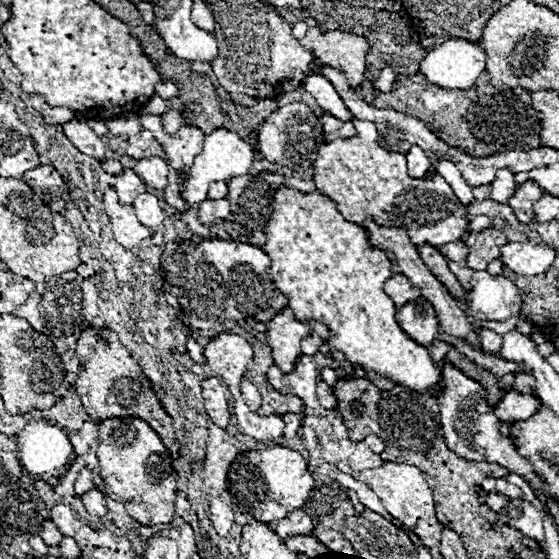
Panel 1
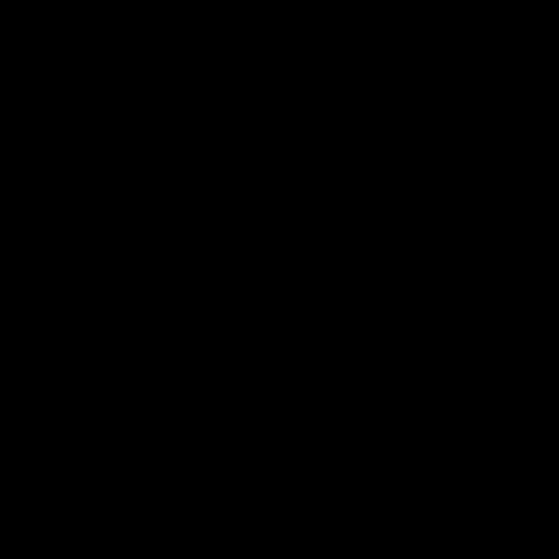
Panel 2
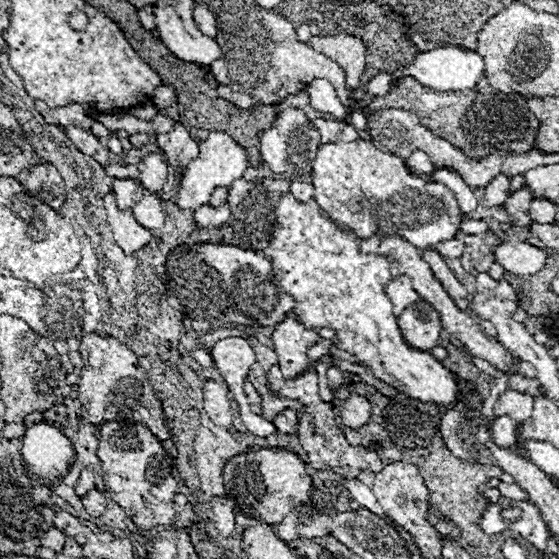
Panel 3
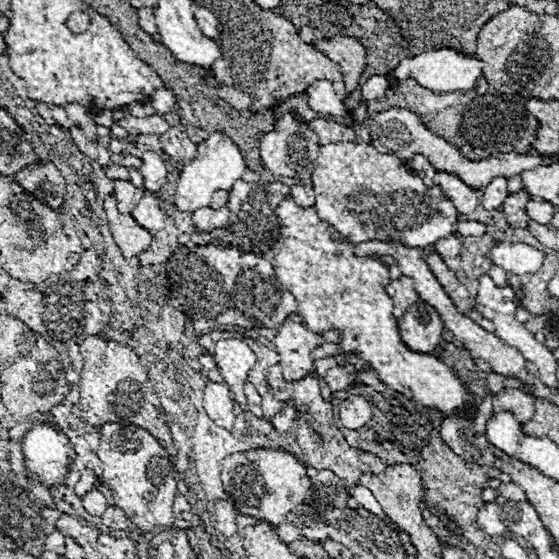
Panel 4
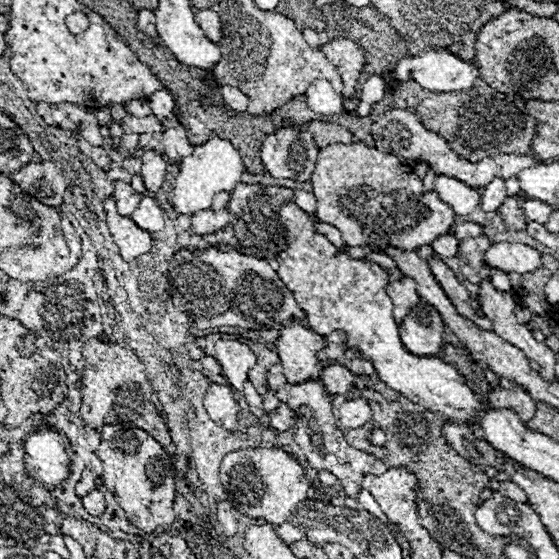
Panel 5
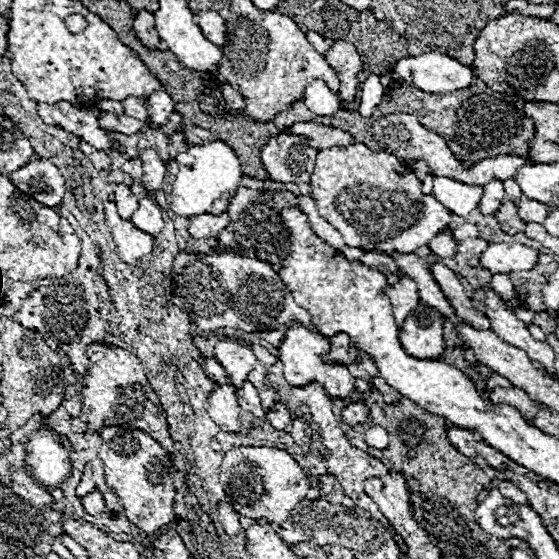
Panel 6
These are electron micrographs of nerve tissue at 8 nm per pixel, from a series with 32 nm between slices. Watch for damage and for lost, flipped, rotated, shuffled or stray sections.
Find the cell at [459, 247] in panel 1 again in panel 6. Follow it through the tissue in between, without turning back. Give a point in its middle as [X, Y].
[442, 245]

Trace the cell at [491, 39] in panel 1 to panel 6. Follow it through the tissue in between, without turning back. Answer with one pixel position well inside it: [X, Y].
[523, 57]

